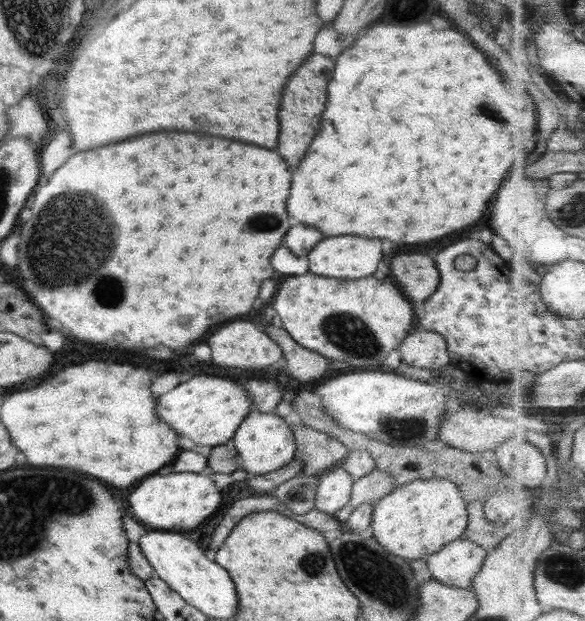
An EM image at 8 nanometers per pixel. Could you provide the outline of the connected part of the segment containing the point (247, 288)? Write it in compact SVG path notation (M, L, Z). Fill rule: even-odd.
M163 131L151 135L137 135L135 139L125 139L123 143L113 143L107 147L95 147L91 151L76 151L51 177L45 187L39 187L35 194L35 203L31 205L31 219L25 221L19 229L19 273L23 279L23 291L42 311L47 321L59 322L71 331L71 335L107 345L107 347L157 347L163 345L169 349L185 347L203 337L211 327L225 323L237 315L251 311L251 305L257 299L261 281L275 275L271 267L271 255L281 245L289 227L295 219L287 215L285 201L291 189L291 171L283 159L269 149L261 149L247 143L235 143L231 139L219 139L209 135L181 133L181 131ZM179 319L189 319L189 327L177 325Z

